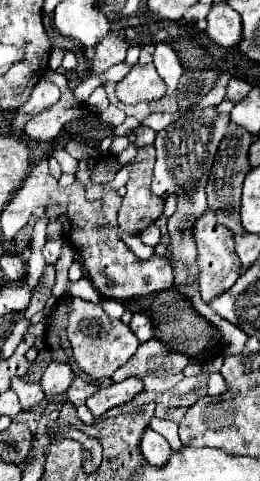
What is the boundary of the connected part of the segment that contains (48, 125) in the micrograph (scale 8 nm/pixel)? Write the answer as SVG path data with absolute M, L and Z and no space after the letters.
M48 69L44 79L54 81L60 87L62 97L56 105L48 107L46 111L42 111L40 115L36 115L28 121L24 131L28 133L30 139L36 139L36 141L52 141L68 121L74 121L74 119L82 117L82 105L74 99L72 91L68 89L64 75Z

